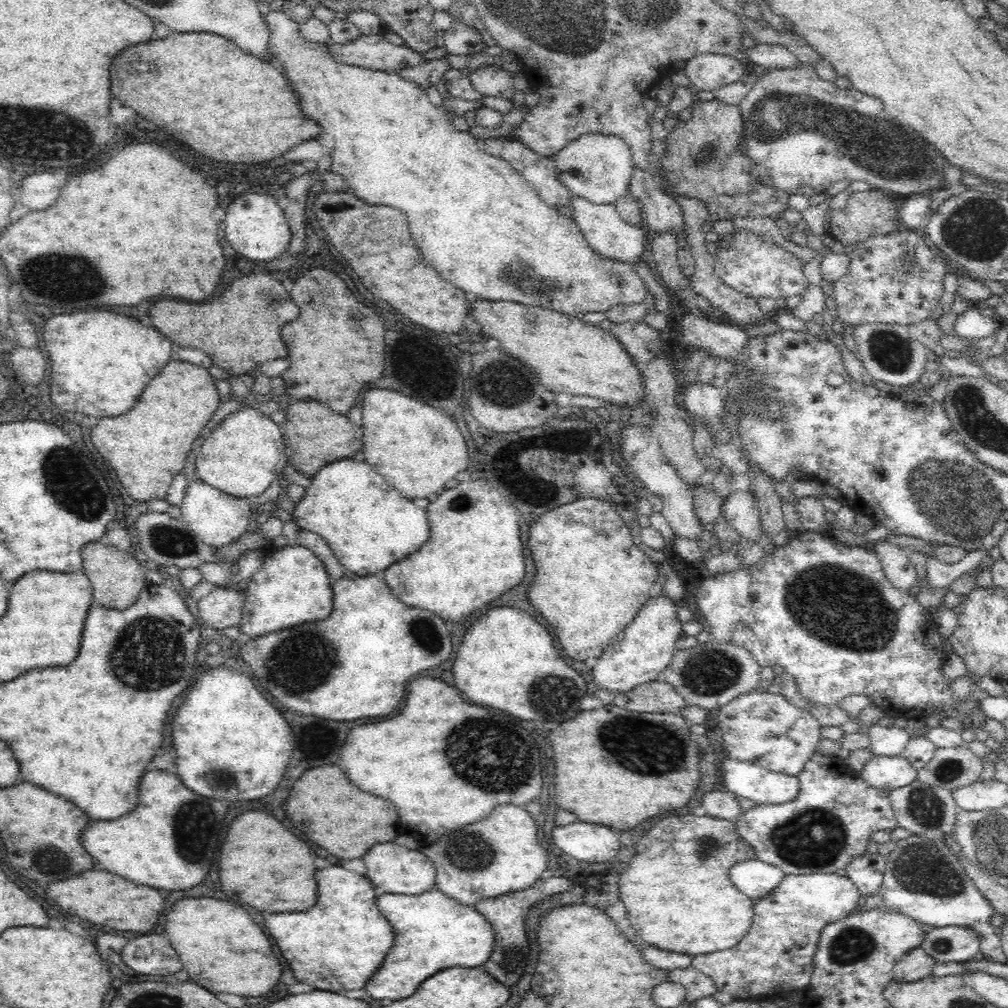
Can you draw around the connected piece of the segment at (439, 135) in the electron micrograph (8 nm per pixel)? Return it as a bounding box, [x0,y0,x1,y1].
[263,10,648,316]

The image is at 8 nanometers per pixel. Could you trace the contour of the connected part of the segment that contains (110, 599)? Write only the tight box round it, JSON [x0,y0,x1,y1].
[81,535,148,610]

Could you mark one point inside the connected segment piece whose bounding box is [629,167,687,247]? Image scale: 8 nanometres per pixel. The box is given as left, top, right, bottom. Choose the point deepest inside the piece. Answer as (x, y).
(662, 213)

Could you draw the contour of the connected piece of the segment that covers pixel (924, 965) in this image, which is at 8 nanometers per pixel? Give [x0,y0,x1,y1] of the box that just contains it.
[892,946,936,982]

